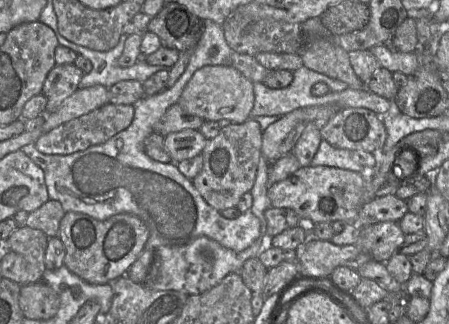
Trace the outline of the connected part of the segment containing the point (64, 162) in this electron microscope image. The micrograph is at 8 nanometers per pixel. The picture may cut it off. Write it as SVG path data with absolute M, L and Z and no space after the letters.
M204 20L204 25L204 32L192 50L189 63L183 74L172 87L152 96L144 95L135 102L133 104L134 117L126 129L115 134L102 144L90 146L85 150L68 155L43 154L37 150L35 144L25 145L20 150L43 170L49 199L59 201L65 212L80 212L97 220L105 220L120 213L134 214L146 224L149 230L147 246L155 249L161 246L183 246L195 238L206 236L217 241L223 247L237 253L238 269L233 273L239 273L246 260L255 257L259 258L259 254L262 250L267 246L271 246L270 237L268 237L266 231L265 219L265 211L270 207L267 195L270 163L262 155L262 152L256 179L250 191L253 198L251 209L241 213L240 216L235 219L227 219L204 200L194 187L192 181L179 171L176 163L158 162L150 158L144 151L145 139L154 131L156 122L163 116L167 109L173 104L178 103L185 85L195 71L207 65L230 65L233 50L225 40L222 24Z

